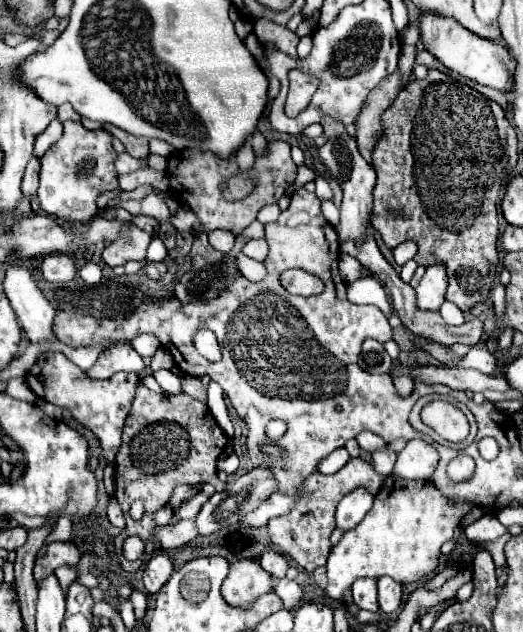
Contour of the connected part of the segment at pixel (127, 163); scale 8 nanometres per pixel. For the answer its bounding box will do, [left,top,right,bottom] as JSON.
[116,153,144,175]

